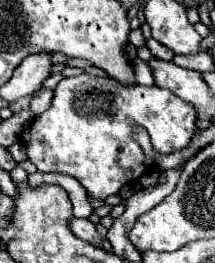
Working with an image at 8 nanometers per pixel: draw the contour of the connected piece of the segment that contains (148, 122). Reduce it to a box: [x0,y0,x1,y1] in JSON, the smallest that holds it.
[22,74,196,200]

